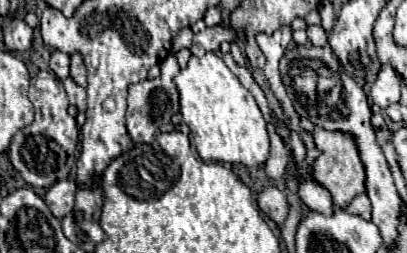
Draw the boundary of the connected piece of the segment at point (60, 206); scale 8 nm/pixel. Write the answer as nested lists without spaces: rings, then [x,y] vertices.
[[[70,179],[58,181],[48,189],[44,201],[54,217],[64,219],[74,209],[74,193],[76,193],[76,183]]]

